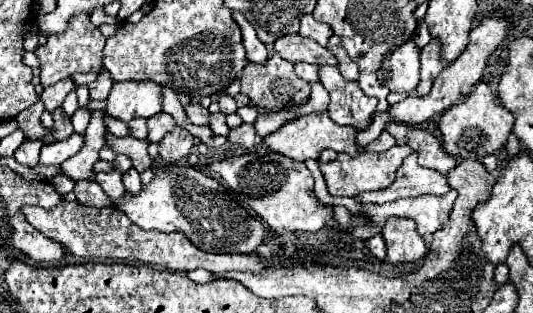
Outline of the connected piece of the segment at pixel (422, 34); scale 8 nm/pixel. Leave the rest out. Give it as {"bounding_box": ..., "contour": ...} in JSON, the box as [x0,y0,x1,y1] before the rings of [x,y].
{"bounding_box":[414,21,432,49],"contour":[[[420,21],[418,27],[416,27],[416,33],[414,33],[414,43],[422,49],[430,39],[432,39],[432,37],[430,37],[430,29],[428,29],[426,21]]]}

